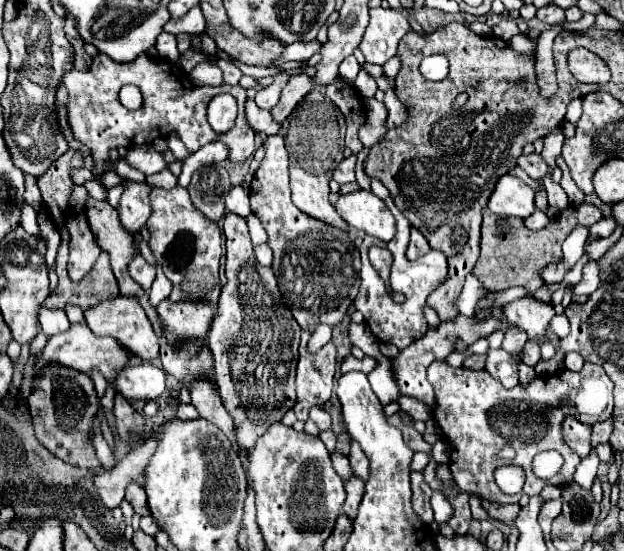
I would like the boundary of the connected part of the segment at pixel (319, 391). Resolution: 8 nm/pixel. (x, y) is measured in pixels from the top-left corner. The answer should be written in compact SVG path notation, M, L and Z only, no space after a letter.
M302 333L300 359L296 369L296 405L292 407L300 421L308 419L308 409L314 405L326 405L332 395L336 373L336 345L326 343L320 351L308 351L310 333Z

